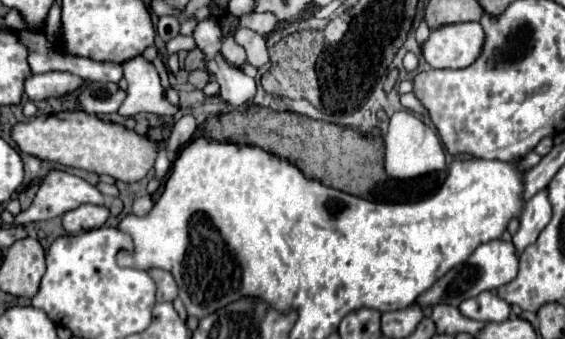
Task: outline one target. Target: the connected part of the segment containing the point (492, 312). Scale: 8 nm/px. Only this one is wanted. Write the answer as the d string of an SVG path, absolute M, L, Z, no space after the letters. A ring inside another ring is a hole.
M484 291L472 299L466 299L464 303L460 303L458 309L462 309L464 317L484 321L484 323L506 321L510 317L510 305L490 291Z

